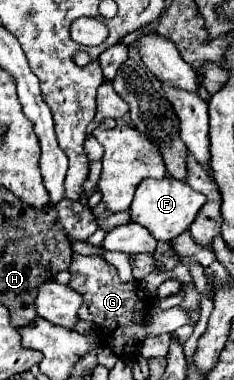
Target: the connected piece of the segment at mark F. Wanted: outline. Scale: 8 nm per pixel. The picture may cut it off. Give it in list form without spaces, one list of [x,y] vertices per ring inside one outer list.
[[[170,176],[160,178],[160,180],[146,178],[136,188],[136,194],[130,206],[130,216],[132,216],[132,222],[146,226],[156,240],[170,242],[188,230],[188,226],[194,222],[196,214],[200,212],[202,204],[206,204],[206,196],[192,190],[190,184],[184,180],[176,180]]]

